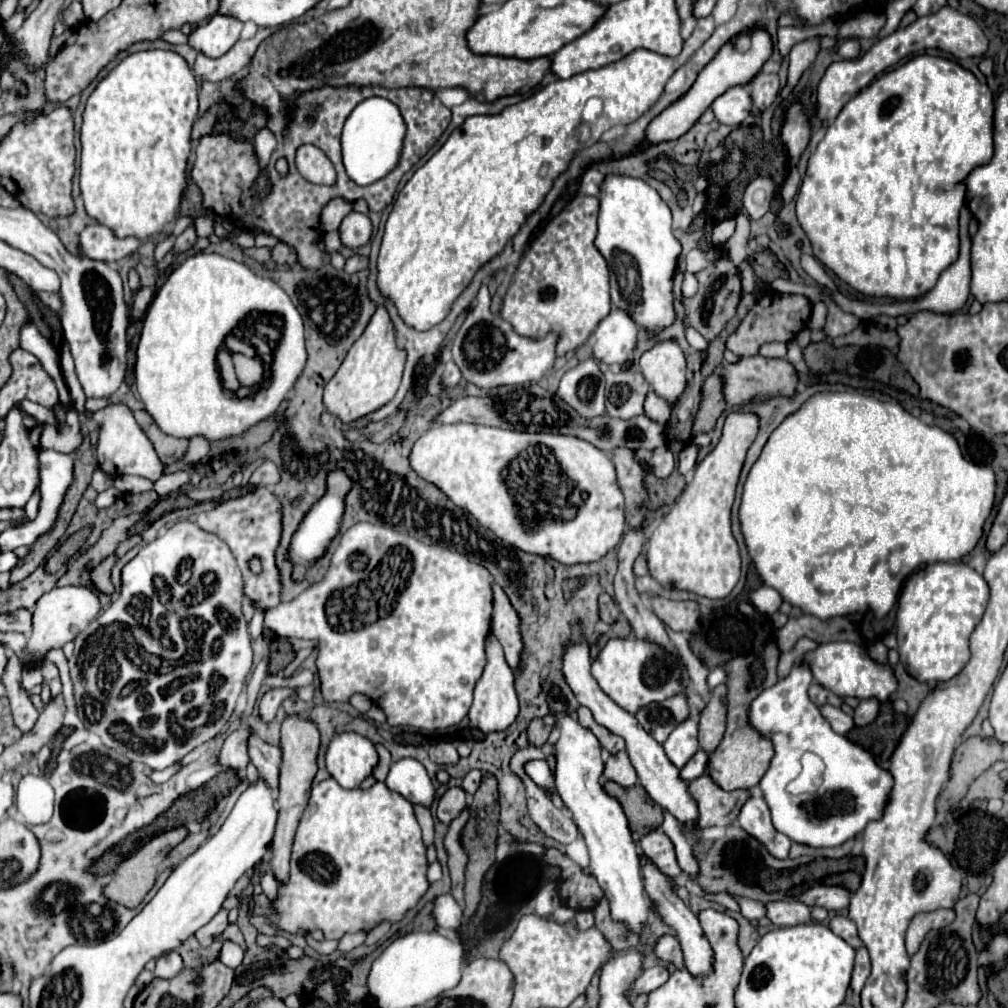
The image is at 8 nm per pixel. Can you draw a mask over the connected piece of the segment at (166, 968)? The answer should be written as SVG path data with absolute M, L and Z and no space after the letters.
M168 952L156 960L156 978L174 978L182 972L182 958L178 952Z

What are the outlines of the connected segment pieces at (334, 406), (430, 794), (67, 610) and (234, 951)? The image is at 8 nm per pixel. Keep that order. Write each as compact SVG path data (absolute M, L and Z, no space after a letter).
M378 306L364 334L354 342L342 366L338 368L334 378L326 384L324 388L326 410L336 414L342 422L352 422L378 410L380 406L390 402L390 398L394 398L400 386L404 364L406 364L406 352L396 344L394 322L390 320L388 310L384 306Z
M400 758L390 766L388 778L384 782L390 790L398 790L412 804L430 806L434 802L436 790L426 768L414 758Z
M64 586L54 588L36 602L32 614L32 636L26 644L26 654L30 656L30 664L40 664L48 650L62 648L66 642L72 642L100 612L100 602L94 590L82 586Z
M226 942L222 952L220 952L220 962L234 970L242 964L242 956L244 956L244 952L240 950L240 946L236 946L234 942Z

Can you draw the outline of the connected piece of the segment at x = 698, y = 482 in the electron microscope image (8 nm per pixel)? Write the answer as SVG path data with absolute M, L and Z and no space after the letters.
M730 412L724 422L720 442L694 466L694 478L660 520L650 538L648 568L666 588L690 590L706 598L724 598L740 578L740 552L730 528L730 510L738 476L750 444L758 434L760 418L752 412Z

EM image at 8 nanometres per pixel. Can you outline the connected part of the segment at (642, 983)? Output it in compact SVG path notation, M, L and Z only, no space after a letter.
M666 966L646 968L646 970L638 976L638 982L634 982L634 994L652 992L652 990L660 988L666 980L668 980L668 970L666 970Z

